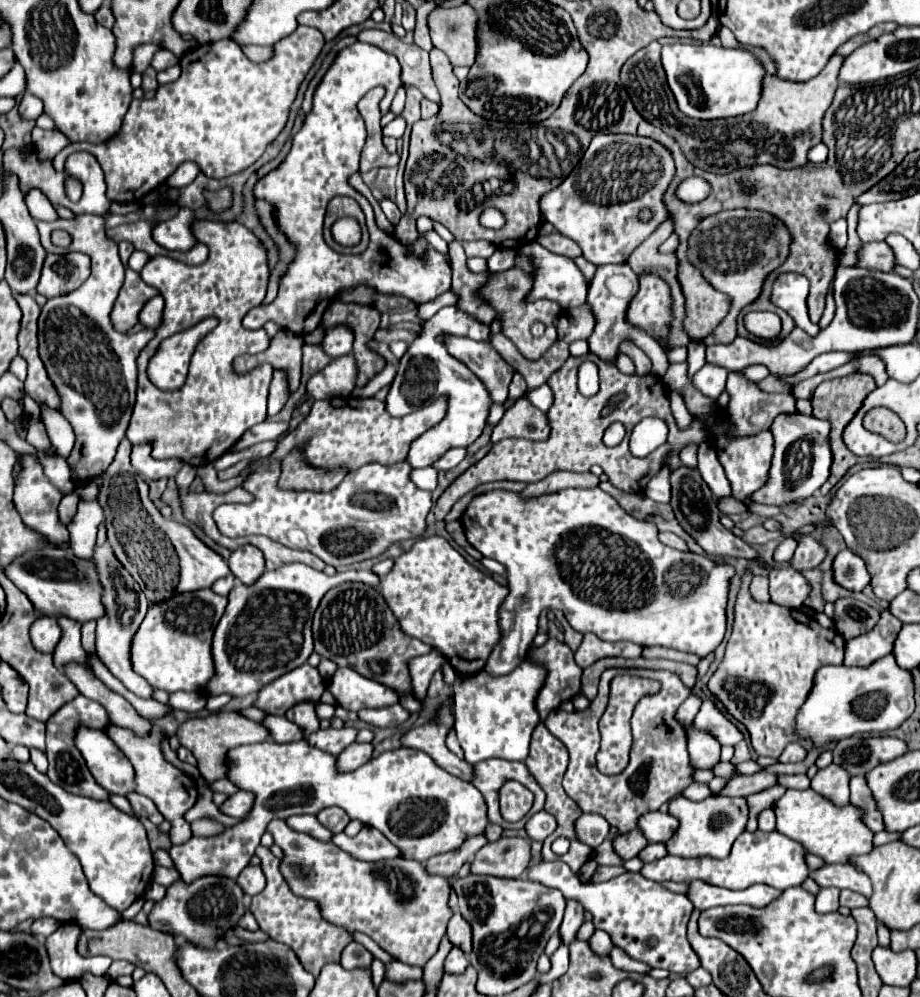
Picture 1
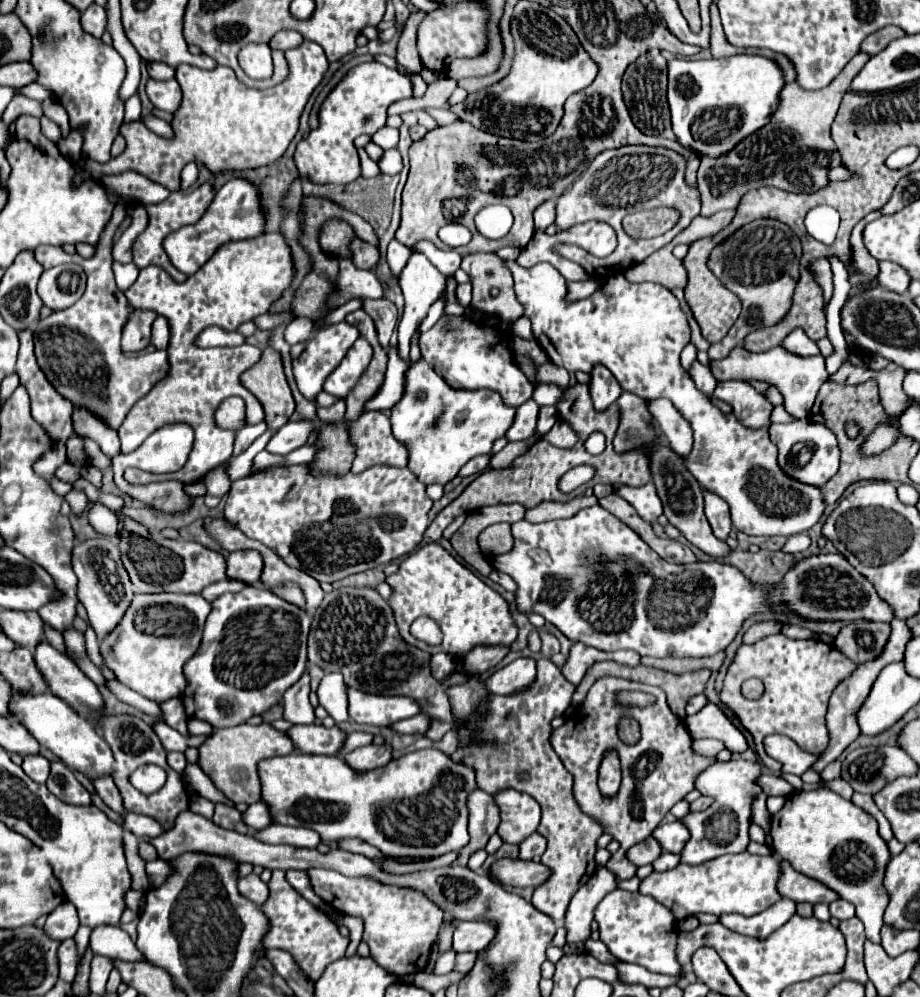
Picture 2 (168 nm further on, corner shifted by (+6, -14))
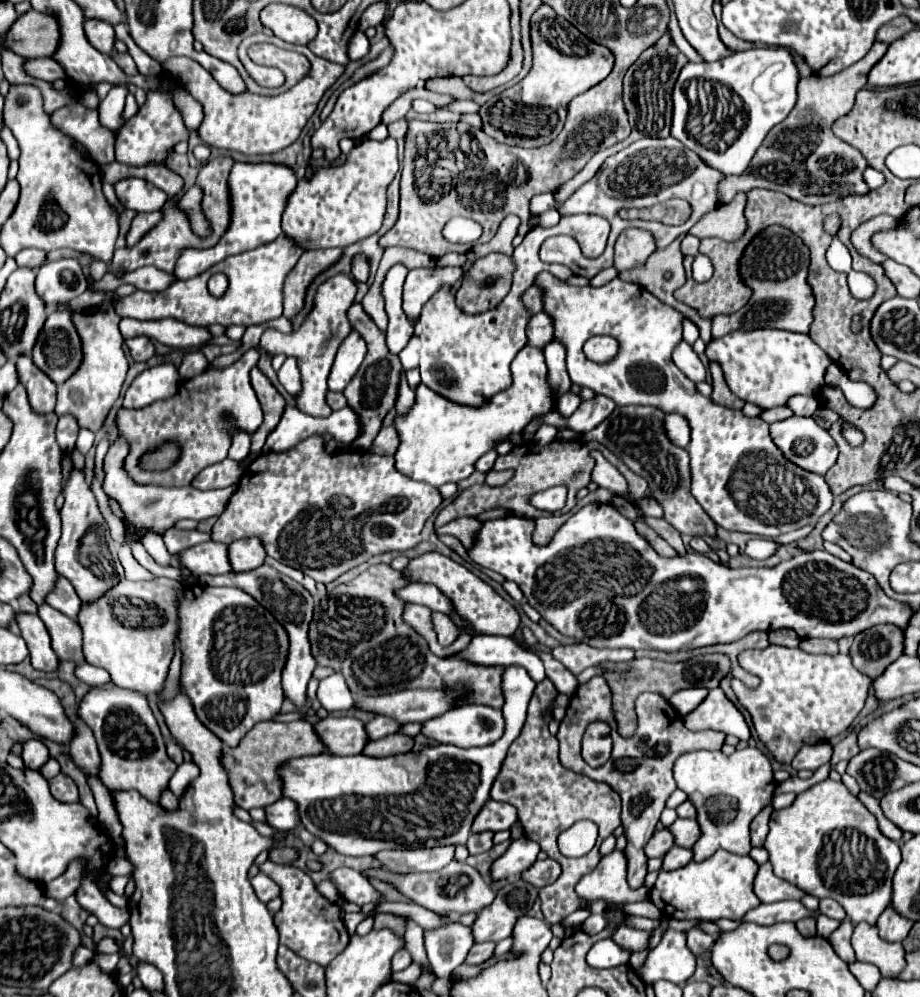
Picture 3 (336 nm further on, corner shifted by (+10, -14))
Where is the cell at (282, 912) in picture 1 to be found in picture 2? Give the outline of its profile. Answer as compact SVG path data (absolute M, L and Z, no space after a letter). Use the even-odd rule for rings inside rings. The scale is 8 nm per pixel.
M272 870L272 880L270 880L270 896L266 904L262 904L262 912L268 916L272 928L264 938L266 948L280 948L286 950L294 956L298 966L310 976L310 980L318 980L324 972L324 968L342 958L346 954L346 948L350 944L348 936L342 936L338 932L338 926L330 920L328 914L312 906L304 896L300 896L288 882L286 882L286 872L282 870Z

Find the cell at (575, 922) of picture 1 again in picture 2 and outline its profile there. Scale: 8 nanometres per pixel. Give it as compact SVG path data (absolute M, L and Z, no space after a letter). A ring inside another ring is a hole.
M598 868L594 876L572 896L564 926L568 928L568 944L578 944L590 938L590 924L594 920L594 910L602 898L618 888L618 878L608 868Z

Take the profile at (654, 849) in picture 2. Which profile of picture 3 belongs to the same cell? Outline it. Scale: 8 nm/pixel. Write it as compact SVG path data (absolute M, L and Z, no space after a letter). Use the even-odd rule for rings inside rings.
M664 828L652 836L652 840L646 844L646 856L648 858L662 858L670 848L674 846L672 834Z

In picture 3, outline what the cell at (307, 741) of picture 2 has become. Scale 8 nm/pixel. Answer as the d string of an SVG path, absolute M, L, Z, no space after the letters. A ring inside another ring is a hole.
M328 716L324 720L318 720L314 724L314 730L318 732L318 736L322 736L326 752L338 756L360 754L364 744L368 742L364 724L358 718L350 716Z

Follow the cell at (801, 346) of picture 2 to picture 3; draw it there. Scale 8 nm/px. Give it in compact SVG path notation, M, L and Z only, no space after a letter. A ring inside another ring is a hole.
M754 330L732 332L720 340L712 340L706 348L710 360L720 362L728 388L744 402L760 408L786 404L794 394L814 396L824 386L824 372L832 364L830 356L810 340L808 334L786 330Z

